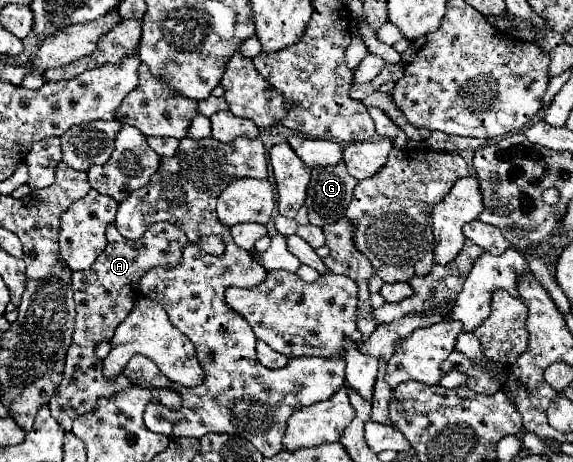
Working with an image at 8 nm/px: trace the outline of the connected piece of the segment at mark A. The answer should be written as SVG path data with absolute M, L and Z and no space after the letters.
M158 222L150 226L140 240L124 238L114 224L106 228L108 246L96 258L96 262L88 270L72 272L72 290L76 302L76 324L72 334L72 346L66 352L66 364L62 372L62 380L56 388L56 394L50 398L50 412L62 424L66 432L72 430L72 422L78 416L94 412L98 398L110 398L116 392L132 386L128 378L114 378L108 380L102 372L102 360L94 354L94 346L110 340L114 328L130 314L138 296L140 278L154 266L172 268L180 262L180 250L188 244L184 232L172 226L170 222Z

